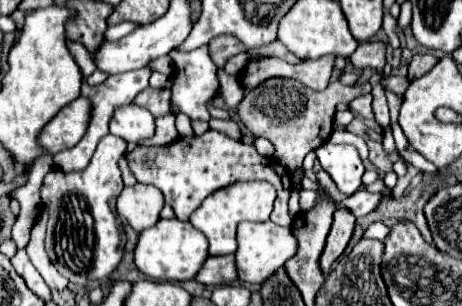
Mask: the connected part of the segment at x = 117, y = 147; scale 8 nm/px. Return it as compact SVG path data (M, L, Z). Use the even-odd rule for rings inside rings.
M107 134L99 140L99 146L85 170L79 172L63 172L59 168L53 168L41 186L41 202L49 212L49 222L47 222L47 236L45 236L45 250L51 258L51 262L57 266L57 270L75 284L87 286L93 280L101 280L109 276L121 256L123 256L123 232L121 232L121 218L117 216L115 210L115 200L119 192L123 190L123 180L121 180L121 170L117 166L119 158L127 152L127 142L123 138L113 138L113 134ZM89 214L93 218L93 234L89 234Z

